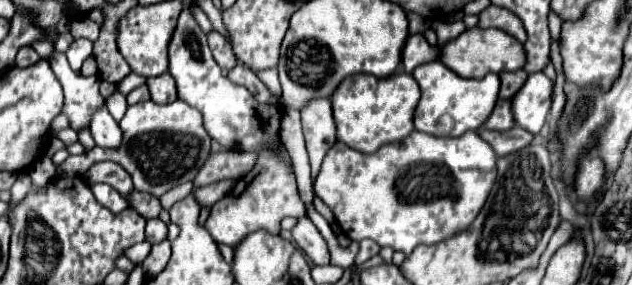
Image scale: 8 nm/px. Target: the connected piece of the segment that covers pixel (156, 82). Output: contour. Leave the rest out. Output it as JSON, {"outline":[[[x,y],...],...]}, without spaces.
{"outline":[[[164,72],[162,76],[156,76],[156,78],[148,78],[146,84],[148,84],[150,96],[156,104],[170,104],[178,98],[174,78],[168,72]]]}

